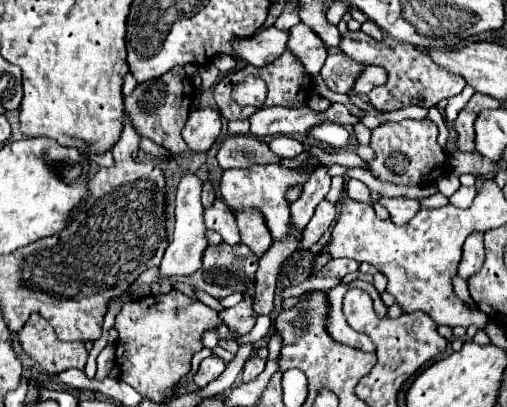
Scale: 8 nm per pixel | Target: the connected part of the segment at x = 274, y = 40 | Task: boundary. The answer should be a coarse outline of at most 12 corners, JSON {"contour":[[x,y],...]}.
{"contour":[[272,26],[246,42],[238,56],[266,66],[286,50],[288,32]]}

